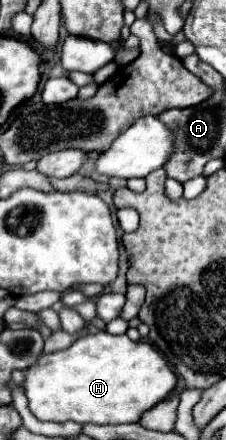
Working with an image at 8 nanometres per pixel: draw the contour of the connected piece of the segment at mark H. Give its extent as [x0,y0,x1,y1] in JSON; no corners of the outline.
[22,332,176,424]

